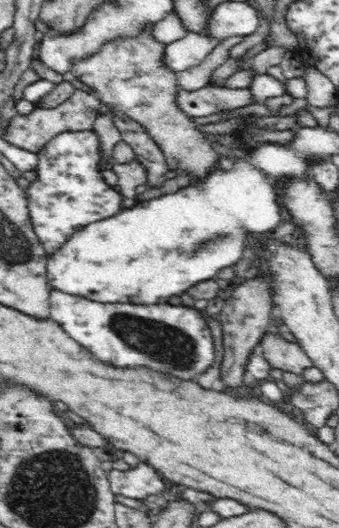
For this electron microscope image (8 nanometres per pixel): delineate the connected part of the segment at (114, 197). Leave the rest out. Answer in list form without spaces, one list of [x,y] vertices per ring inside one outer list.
[[[93,129],[59,133],[37,151],[37,156],[36,178],[30,182],[25,194],[30,199],[34,231],[48,255],[58,252],[70,235],[84,225],[109,219],[124,208],[125,197],[109,186],[100,173],[104,161],[100,157],[100,138]]]

